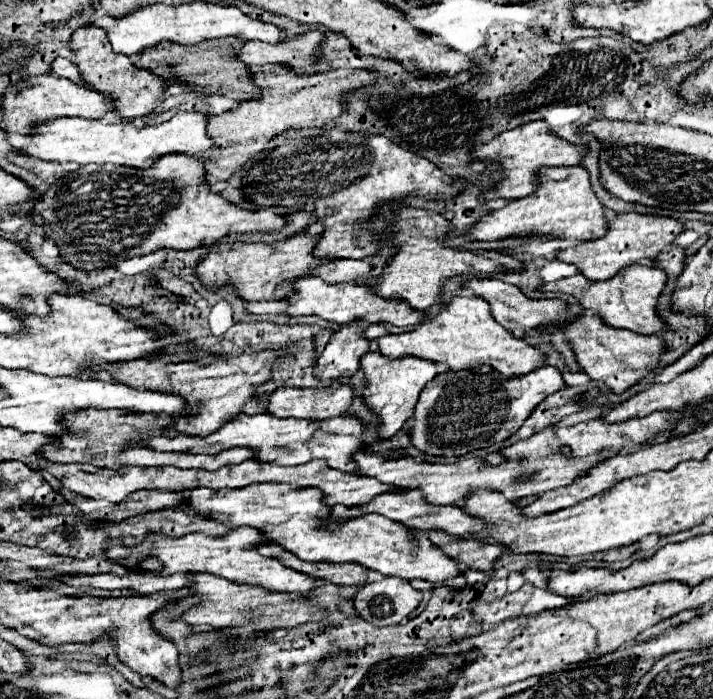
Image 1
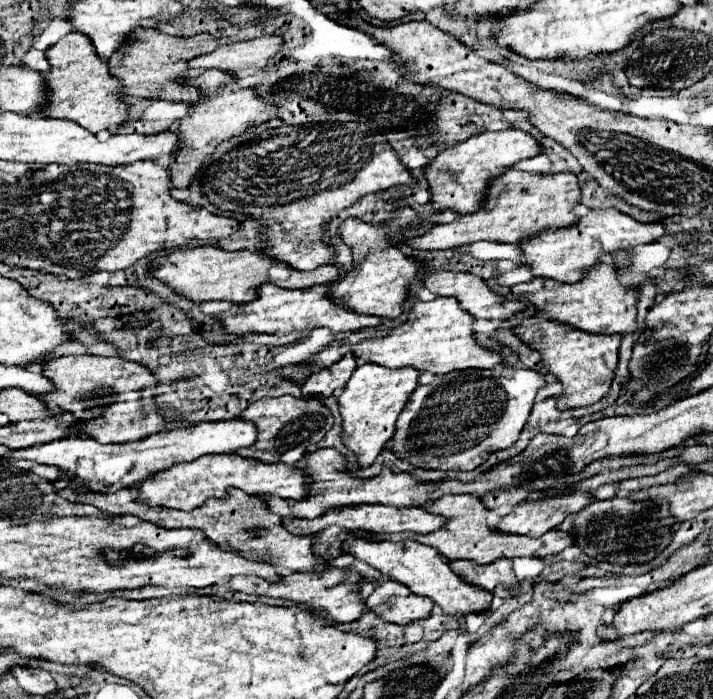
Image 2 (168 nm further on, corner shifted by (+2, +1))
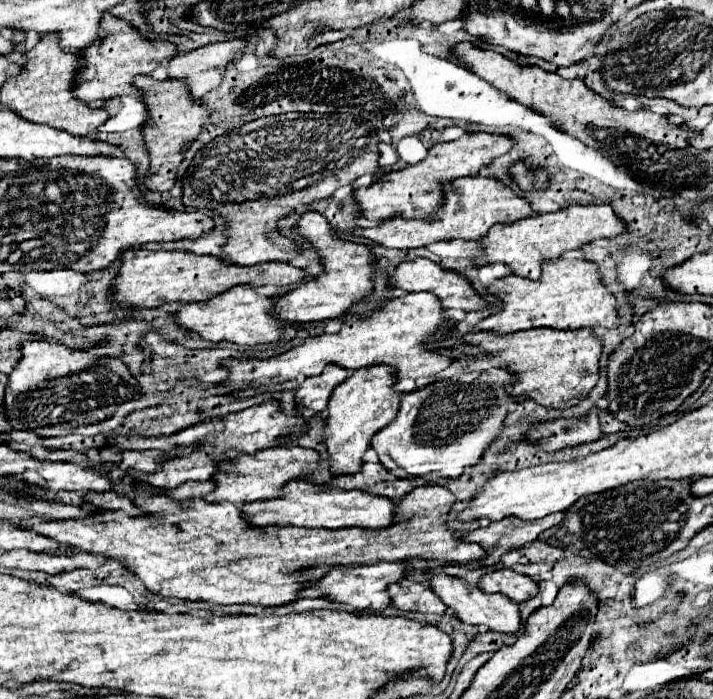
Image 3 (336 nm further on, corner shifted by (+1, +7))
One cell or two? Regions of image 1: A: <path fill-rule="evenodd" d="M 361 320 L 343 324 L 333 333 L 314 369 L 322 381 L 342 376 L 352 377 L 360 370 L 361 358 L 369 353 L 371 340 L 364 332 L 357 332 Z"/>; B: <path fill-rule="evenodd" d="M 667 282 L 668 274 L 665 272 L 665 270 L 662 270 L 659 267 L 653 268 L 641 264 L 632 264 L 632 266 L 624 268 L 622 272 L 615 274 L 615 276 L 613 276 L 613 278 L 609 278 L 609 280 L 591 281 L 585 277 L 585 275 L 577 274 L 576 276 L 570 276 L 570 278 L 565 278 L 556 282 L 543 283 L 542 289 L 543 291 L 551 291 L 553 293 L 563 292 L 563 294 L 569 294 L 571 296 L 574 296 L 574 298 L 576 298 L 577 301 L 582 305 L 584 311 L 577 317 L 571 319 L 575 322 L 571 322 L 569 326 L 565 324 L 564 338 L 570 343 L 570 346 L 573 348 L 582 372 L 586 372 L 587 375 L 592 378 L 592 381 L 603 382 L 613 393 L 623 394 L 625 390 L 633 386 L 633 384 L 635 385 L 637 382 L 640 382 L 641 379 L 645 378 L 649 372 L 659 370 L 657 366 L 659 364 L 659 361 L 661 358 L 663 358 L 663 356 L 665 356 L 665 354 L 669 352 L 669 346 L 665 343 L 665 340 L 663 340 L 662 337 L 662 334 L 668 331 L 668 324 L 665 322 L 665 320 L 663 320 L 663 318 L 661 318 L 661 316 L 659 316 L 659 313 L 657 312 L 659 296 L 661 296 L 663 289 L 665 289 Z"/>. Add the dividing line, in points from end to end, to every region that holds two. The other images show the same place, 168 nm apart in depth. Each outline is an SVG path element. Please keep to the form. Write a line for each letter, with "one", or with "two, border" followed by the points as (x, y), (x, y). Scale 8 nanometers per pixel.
A: one
B: two, border (584, 310), (595, 312), (613, 327), (625, 327), (637, 333), (661, 337)

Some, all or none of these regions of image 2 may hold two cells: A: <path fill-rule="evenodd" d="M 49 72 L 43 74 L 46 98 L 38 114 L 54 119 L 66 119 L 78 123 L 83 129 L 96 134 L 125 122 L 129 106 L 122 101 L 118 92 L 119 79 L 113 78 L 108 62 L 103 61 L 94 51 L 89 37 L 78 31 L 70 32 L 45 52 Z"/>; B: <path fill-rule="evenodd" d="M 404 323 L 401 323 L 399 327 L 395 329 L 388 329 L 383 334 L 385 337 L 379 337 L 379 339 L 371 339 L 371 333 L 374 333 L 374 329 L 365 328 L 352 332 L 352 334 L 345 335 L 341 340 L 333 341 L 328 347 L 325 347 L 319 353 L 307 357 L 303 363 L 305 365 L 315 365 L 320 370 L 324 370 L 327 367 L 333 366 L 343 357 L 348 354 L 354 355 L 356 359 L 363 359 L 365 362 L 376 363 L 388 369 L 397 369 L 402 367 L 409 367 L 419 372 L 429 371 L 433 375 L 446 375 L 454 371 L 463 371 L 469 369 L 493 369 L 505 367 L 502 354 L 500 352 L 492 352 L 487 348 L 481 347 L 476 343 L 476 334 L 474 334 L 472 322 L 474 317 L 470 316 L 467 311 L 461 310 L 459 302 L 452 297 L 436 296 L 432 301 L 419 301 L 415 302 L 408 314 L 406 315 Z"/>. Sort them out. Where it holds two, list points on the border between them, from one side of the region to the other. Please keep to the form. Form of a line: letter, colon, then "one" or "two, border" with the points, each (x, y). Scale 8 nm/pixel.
A: one
B: one

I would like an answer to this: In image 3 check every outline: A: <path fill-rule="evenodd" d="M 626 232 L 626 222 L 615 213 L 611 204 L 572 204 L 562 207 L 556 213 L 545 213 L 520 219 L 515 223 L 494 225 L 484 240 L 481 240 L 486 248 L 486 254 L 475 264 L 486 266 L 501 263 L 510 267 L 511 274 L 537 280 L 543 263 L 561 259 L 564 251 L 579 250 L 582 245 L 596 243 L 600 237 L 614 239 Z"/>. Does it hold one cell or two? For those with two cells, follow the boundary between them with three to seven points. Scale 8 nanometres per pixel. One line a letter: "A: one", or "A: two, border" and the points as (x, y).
A: one

